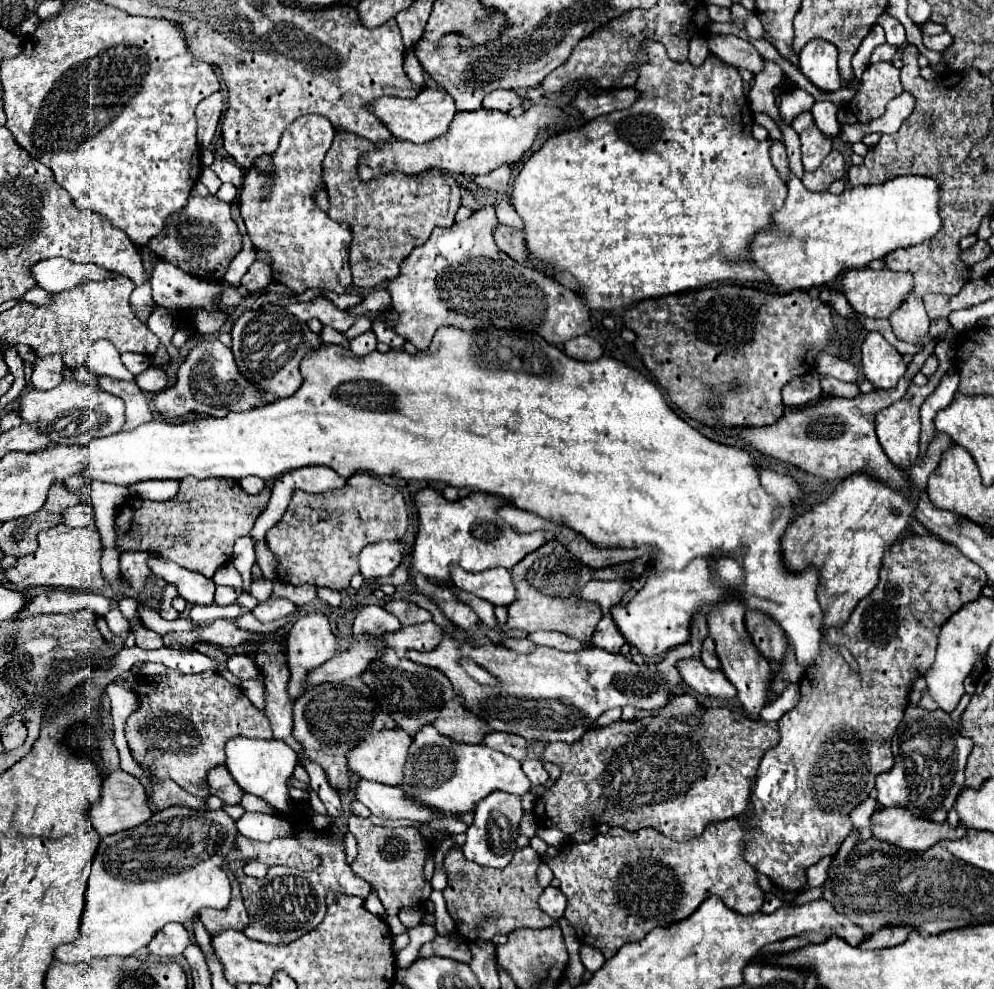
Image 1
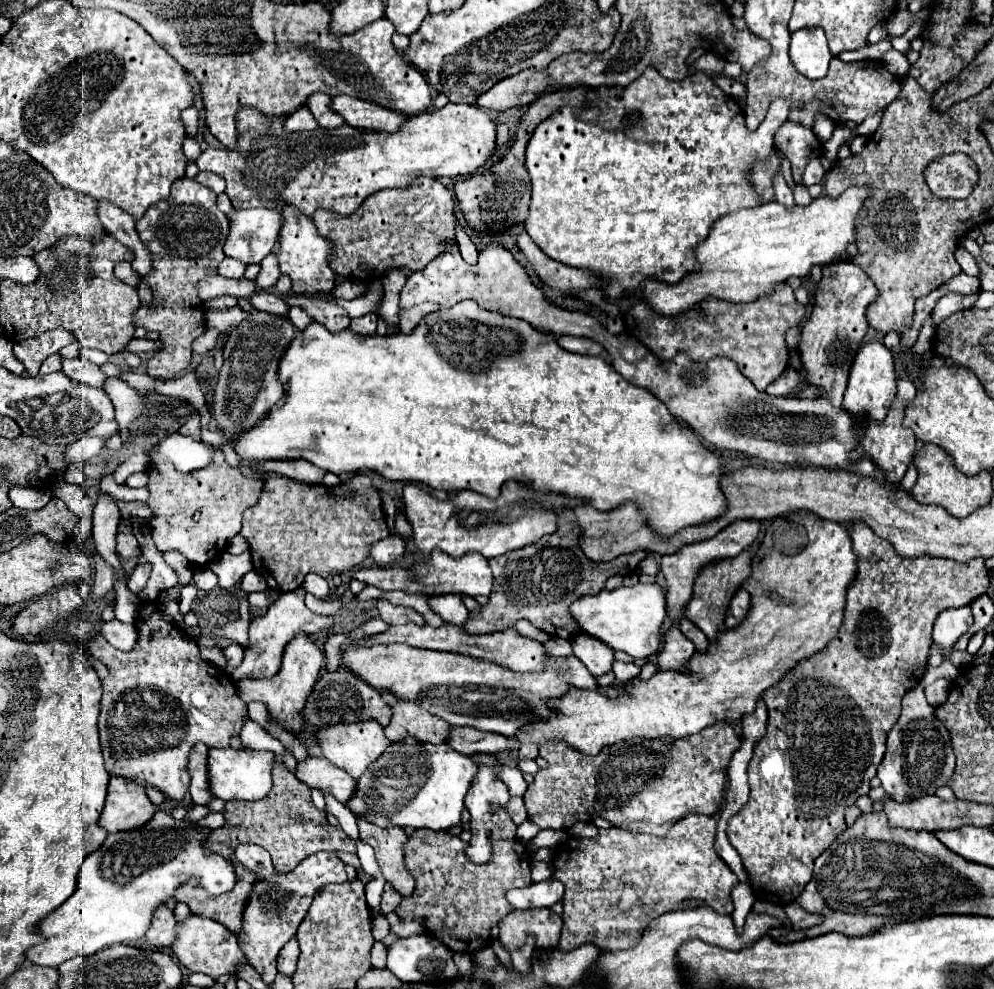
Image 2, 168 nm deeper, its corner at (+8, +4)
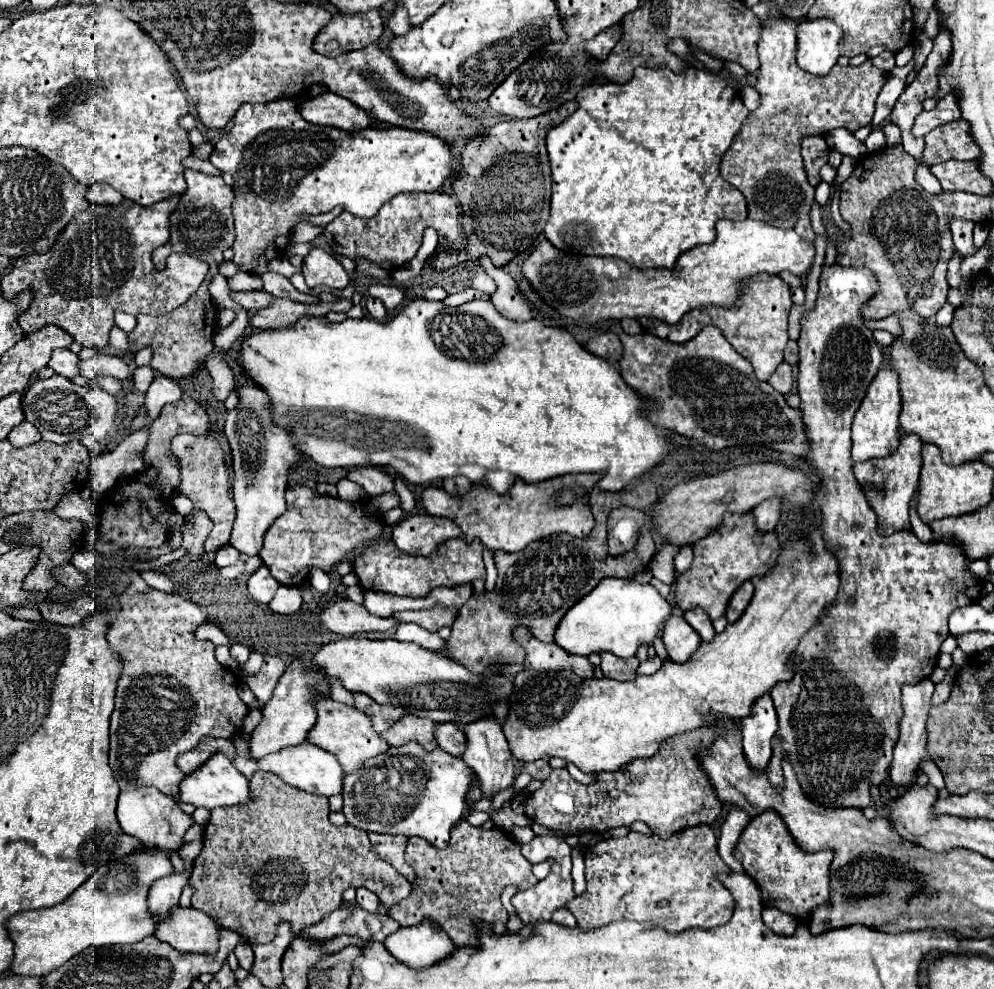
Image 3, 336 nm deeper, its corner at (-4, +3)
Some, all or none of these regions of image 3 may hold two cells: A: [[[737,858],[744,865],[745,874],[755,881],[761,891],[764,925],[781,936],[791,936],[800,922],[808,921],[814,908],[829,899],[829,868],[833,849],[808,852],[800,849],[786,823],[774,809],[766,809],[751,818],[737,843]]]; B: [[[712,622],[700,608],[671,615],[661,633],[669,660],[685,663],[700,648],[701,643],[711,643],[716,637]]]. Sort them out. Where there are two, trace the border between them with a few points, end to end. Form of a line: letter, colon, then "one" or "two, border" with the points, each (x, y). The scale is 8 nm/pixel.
A: two, border (763, 906), (779, 908), (792, 916), (796, 916), (801, 921)
B: two, border (682, 613), (682, 617), (703, 641)

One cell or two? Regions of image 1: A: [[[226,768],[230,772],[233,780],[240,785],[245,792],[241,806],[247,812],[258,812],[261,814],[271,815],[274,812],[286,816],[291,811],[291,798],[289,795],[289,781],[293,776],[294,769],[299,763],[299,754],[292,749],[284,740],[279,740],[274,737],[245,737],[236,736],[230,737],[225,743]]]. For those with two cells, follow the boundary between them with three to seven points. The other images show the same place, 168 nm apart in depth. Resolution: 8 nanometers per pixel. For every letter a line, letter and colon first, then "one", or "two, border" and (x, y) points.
A: two, border (245, 793), (252, 793), (261, 797), (274, 811)

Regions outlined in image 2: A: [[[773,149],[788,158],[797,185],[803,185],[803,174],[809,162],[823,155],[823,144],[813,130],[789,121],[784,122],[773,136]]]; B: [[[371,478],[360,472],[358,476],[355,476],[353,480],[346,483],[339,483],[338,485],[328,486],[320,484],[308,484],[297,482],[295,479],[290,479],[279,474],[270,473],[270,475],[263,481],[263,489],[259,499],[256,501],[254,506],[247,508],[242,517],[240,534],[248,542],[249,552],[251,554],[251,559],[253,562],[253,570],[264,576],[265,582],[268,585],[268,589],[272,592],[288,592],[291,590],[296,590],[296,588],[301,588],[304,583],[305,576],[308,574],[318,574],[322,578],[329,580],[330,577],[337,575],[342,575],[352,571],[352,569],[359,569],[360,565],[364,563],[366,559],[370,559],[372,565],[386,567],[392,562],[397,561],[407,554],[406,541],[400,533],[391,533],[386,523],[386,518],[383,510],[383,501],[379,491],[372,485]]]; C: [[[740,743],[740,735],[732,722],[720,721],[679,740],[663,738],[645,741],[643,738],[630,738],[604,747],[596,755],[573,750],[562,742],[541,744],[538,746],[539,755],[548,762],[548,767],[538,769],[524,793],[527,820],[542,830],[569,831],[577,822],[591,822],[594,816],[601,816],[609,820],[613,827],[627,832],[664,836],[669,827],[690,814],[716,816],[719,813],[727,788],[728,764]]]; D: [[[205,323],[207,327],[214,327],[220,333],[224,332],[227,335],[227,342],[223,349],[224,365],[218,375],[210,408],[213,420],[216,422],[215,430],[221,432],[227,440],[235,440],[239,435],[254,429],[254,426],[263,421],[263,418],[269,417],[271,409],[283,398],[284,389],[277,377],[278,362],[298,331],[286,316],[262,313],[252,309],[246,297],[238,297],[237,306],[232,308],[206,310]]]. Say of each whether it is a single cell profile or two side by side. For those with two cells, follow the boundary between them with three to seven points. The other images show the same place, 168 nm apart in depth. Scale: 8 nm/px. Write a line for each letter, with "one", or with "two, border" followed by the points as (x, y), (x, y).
A: one
B: two, border (391, 533), (376, 541), (370, 547), (369, 558)
C: one
D: two, border (237, 306), (241, 307), (248, 314), (248, 317), (237, 324), (227, 335)

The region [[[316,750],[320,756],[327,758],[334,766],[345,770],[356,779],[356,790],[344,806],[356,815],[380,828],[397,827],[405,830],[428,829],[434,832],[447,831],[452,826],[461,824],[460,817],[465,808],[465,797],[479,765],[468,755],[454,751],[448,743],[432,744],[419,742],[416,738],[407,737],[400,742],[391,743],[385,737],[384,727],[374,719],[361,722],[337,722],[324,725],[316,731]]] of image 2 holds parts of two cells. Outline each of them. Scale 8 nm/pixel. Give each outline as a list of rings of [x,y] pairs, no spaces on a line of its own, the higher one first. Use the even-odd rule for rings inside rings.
[[[366,719],[361,722],[337,722],[337,724],[324,725],[316,731],[316,750],[320,756],[327,758],[334,766],[345,770],[353,779],[367,770],[374,760],[382,755],[390,746],[390,741],[385,737],[384,727],[374,719]]]
[[[407,737],[390,743],[367,770],[356,779],[356,790],[344,806],[356,815],[380,828],[405,830],[428,829],[447,831],[461,824],[465,797],[479,765],[468,755],[454,751],[448,743],[432,744]]]

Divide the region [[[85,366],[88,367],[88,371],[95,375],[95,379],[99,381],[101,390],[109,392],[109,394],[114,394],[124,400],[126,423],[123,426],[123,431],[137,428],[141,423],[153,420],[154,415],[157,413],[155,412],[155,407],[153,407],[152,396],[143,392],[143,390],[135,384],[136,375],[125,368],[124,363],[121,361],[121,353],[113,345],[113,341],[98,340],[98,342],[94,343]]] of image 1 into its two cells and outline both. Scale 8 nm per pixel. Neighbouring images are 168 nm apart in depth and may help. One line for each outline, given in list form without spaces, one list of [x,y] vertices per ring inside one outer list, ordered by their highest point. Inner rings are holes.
[[[98,340],[94,343],[85,366],[93,375],[109,376],[115,380],[136,383],[136,375],[125,368],[121,361],[121,353],[113,345],[113,341]]]
[[[98,374],[95,375],[95,379],[99,381],[101,390],[124,400],[126,423],[123,431],[137,428],[141,423],[153,420],[157,414],[153,407],[152,396],[143,392],[137,384]]]

